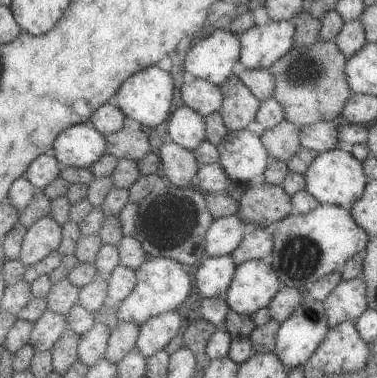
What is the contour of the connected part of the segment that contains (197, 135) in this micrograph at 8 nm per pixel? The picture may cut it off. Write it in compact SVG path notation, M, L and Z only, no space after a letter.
M187 106L175 108L167 116L167 139L193 151L204 140L204 118Z

